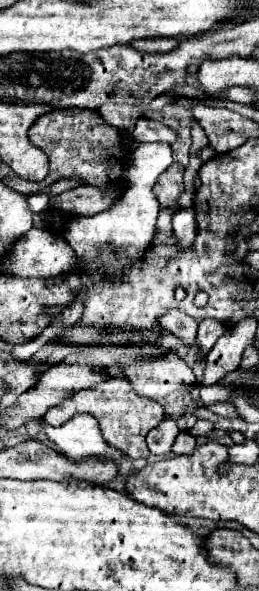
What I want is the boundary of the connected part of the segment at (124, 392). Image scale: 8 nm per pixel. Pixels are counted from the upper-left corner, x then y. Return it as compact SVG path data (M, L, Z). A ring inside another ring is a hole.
M112 378L108 382L76 392L72 398L66 400L66 408L48 410L44 420L52 426L62 426L66 420L70 420L78 412L92 414L100 422L100 430L106 442L118 446L130 458L146 458L150 454L146 446L146 434L166 418L164 408L158 402L140 398L132 390L131 384L122 378Z

